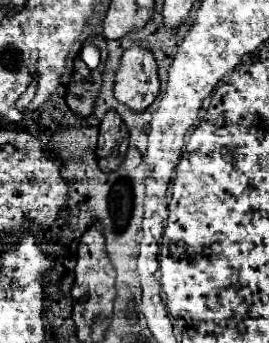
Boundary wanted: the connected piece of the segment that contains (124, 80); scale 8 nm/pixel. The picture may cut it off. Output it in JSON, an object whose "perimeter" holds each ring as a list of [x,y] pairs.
{"perimeter":[[[141,47],[125,51],[115,77],[115,99],[129,109],[141,113],[159,95],[157,63],[153,55]]]}

